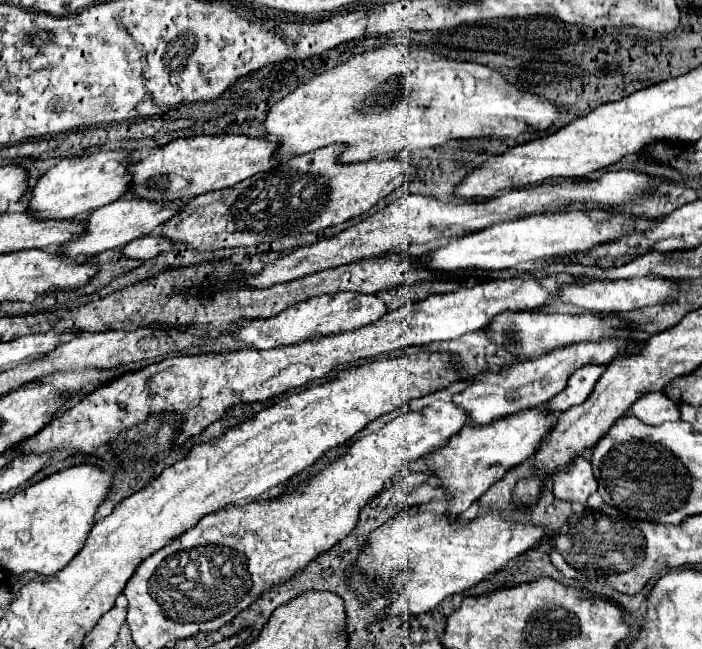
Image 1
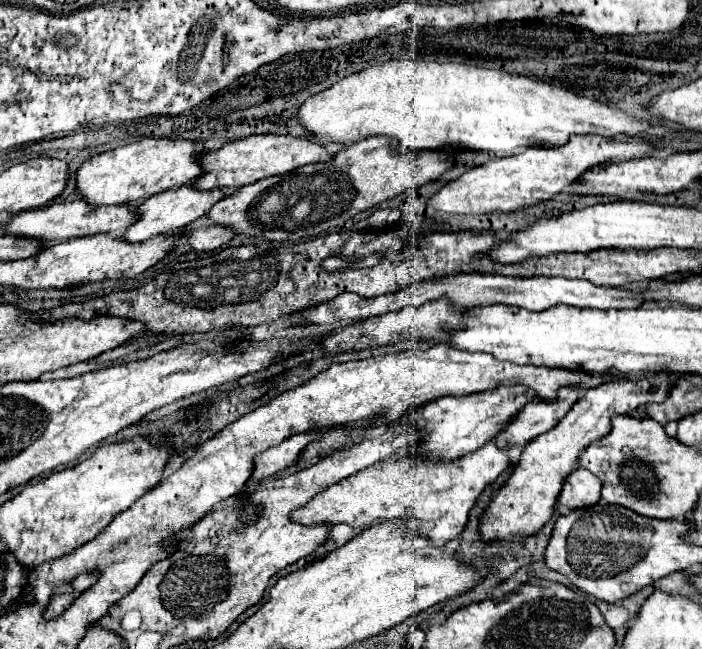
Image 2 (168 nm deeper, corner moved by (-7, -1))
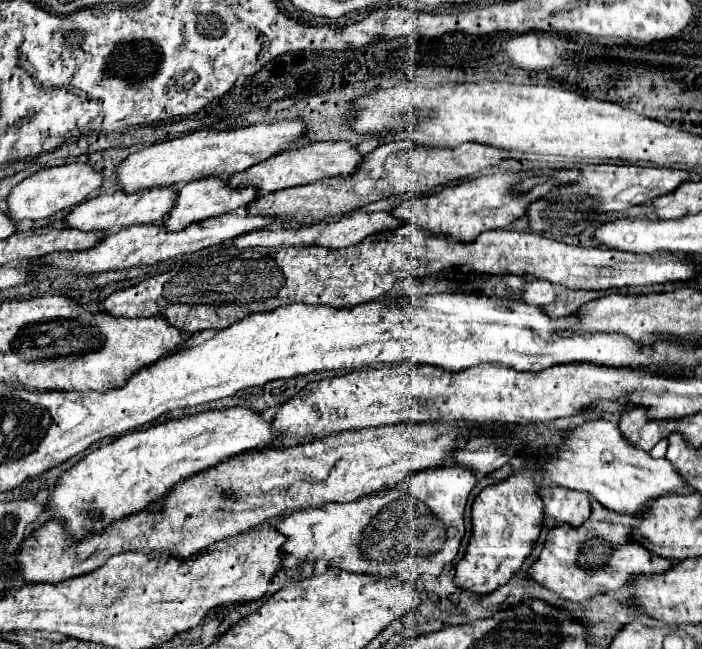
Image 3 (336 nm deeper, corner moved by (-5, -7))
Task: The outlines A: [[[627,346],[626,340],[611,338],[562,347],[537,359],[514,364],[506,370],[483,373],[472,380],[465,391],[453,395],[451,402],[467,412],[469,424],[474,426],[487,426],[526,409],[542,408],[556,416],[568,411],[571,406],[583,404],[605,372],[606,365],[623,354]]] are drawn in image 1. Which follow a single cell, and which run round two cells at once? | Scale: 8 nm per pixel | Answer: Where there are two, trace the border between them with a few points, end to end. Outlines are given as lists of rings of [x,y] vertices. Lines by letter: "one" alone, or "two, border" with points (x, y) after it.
A: two, border (605, 366), (593, 363), (580, 366), (567, 379), (564, 387), (542, 407)

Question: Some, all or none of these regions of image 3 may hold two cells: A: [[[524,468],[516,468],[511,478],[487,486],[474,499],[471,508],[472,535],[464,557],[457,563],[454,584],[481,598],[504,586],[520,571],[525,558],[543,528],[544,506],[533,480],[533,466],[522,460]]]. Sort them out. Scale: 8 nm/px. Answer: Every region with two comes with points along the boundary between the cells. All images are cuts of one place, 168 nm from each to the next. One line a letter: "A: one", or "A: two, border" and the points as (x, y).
A: one

